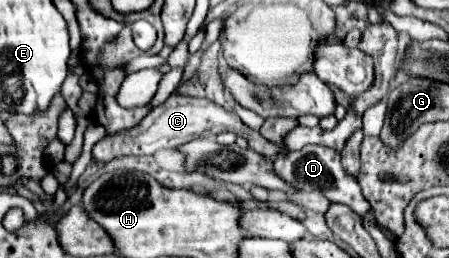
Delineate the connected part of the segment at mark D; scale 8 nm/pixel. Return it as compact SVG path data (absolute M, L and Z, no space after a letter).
M310 144L310 146L304 146L302 150L298 150L298 152L286 152L286 158L276 158L274 160L274 172L276 172L276 176L280 176L286 184L290 184L296 190L318 190L330 202L346 204L360 216L372 212L372 206L362 196L356 178L346 174L346 170L342 170L340 152L336 152L336 150L328 148L328 146Z

